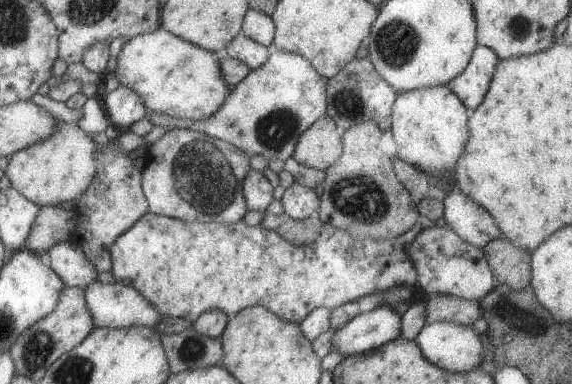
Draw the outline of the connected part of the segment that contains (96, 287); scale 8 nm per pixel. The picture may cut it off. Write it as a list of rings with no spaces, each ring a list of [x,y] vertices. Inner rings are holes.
[[[95,280],[84,289],[84,296],[95,328],[126,328],[133,326],[155,328],[164,318],[144,295],[141,295],[134,287],[122,283],[105,284]]]

